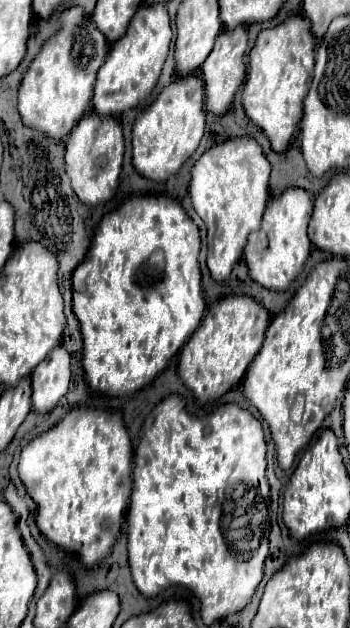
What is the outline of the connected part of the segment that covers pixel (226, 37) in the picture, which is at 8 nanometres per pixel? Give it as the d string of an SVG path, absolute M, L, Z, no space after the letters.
M237 25L233 31L223 29L219 33L213 51L209 53L209 57L201 65L201 75L205 81L207 111L211 111L215 115L223 115L229 109L233 95L237 93L239 85L245 81L245 61L243 61L245 51L247 51L247 29L245 29L245 25Z

